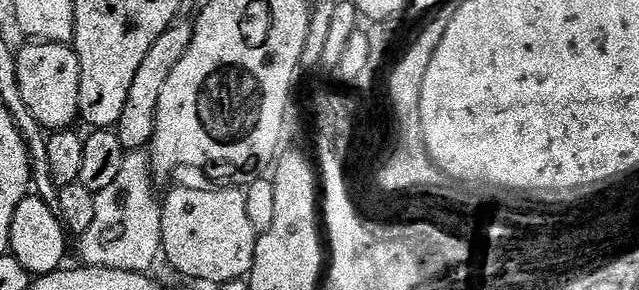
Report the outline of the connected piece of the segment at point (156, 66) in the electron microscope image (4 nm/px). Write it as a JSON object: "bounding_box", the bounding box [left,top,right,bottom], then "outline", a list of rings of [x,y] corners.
{"bounding_box":[114,21,193,151],"outline":[[[177,21],[168,27],[154,42],[146,59],[142,60],[137,75],[134,76],[134,84],[130,84],[130,96],[126,96],[126,106],[122,108],[122,116],[114,127],[118,140],[122,140],[122,148],[127,151],[145,149],[151,143],[156,127],[156,113],[158,112],[158,96],[162,96],[162,87],[166,85],[166,79],[170,76],[179,60],[185,55],[192,39],[193,25]]]}

